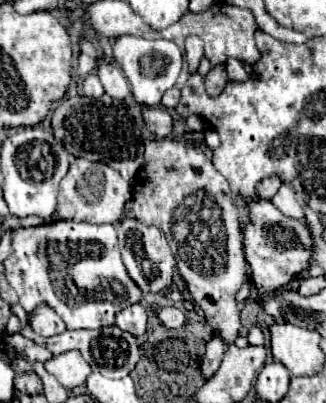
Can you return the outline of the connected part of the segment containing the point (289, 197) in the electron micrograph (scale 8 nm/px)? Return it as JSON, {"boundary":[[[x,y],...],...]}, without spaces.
{"boundary":[[[280,186],[280,190],[276,192],[276,196],[272,198],[272,204],[284,214],[284,216],[290,216],[290,218],[296,218],[298,222],[302,222],[304,226],[308,226],[306,222],[306,216],[304,216],[304,208],[302,204],[296,200],[296,194],[290,186]]]}

